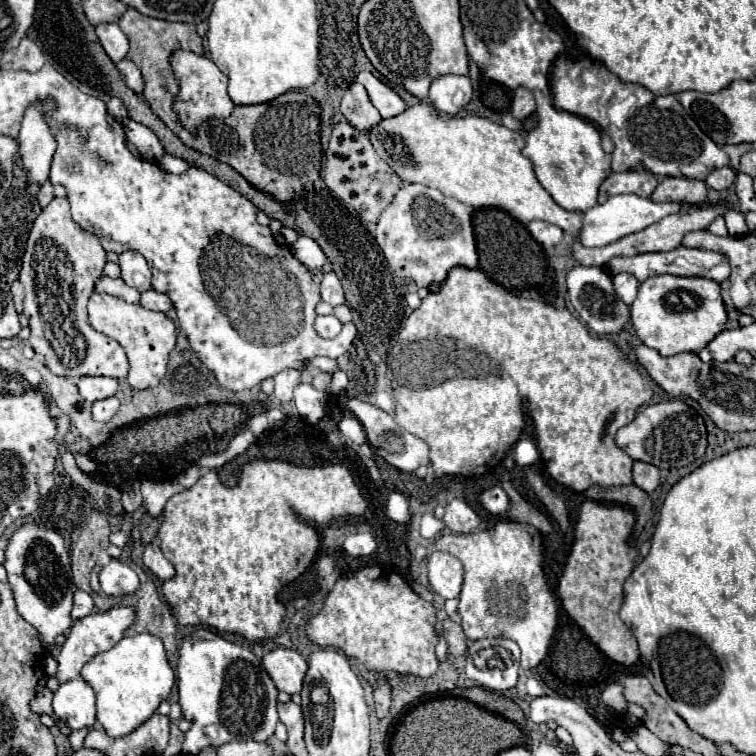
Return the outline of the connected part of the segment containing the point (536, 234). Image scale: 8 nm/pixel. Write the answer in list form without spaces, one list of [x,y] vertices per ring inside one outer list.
[[[531,221],[527,229],[533,235],[533,239],[541,245],[557,245],[563,241],[563,231],[557,225],[551,225],[545,221]]]

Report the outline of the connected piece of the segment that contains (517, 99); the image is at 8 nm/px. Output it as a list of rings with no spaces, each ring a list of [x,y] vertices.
[[[519,87],[515,91],[515,97],[513,97],[513,103],[511,103],[511,115],[517,119],[517,121],[523,121],[523,117],[531,115],[535,111],[535,101],[533,101],[533,95]]]

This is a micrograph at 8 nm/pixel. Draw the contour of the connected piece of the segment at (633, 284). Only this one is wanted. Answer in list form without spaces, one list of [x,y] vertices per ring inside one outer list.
[[[619,273],[619,275],[613,277],[613,285],[615,285],[617,295],[619,295],[627,305],[631,305],[633,299],[637,297],[639,281],[637,281],[633,275],[629,275],[629,273]]]

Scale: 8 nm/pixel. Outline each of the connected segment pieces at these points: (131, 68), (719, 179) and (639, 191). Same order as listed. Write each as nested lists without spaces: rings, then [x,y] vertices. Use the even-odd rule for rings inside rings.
[[[121,59],[121,61],[117,63],[117,69],[119,69],[119,73],[123,75],[125,85],[127,85],[133,93],[141,95],[141,91],[143,91],[143,87],[145,87],[145,81],[143,81],[143,75],[141,75],[139,67],[137,67],[133,61],[129,61],[129,59]]]
[[[721,167],[721,169],[713,169],[707,179],[705,185],[715,189],[715,191],[723,191],[729,189],[735,183],[735,171],[731,167]]]
[[[649,171],[611,173],[599,187],[599,203],[605,203],[611,195],[621,195],[621,193],[649,197],[655,187],[657,187],[657,179]]]

